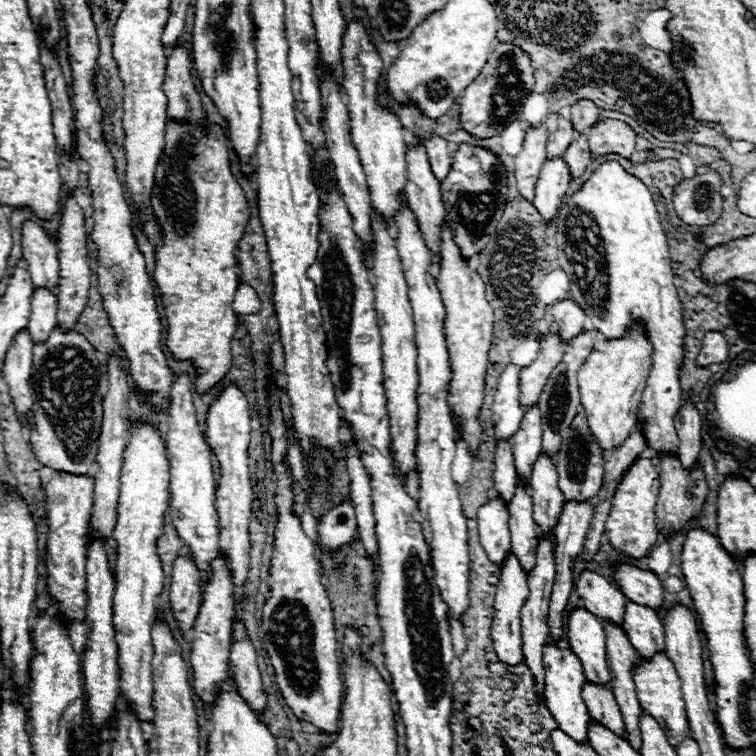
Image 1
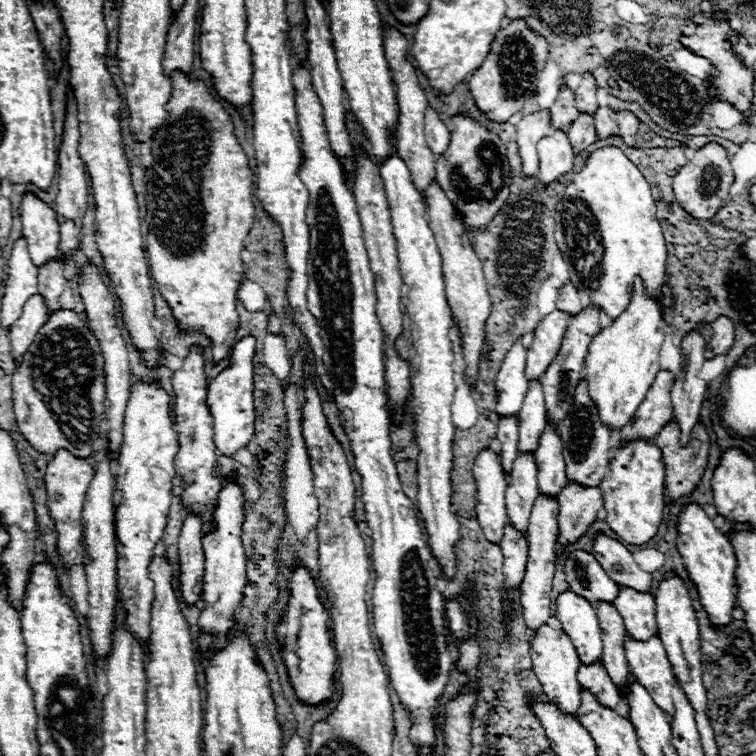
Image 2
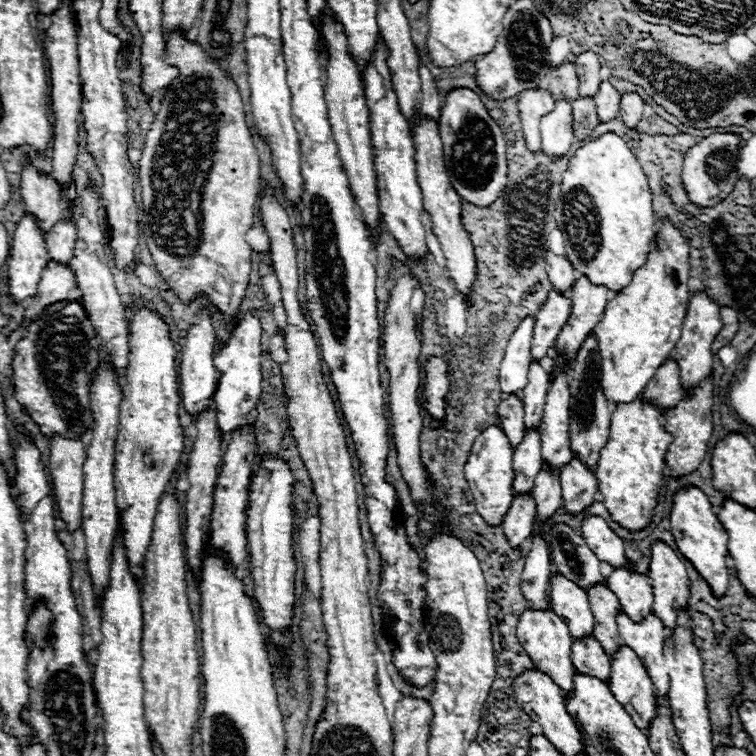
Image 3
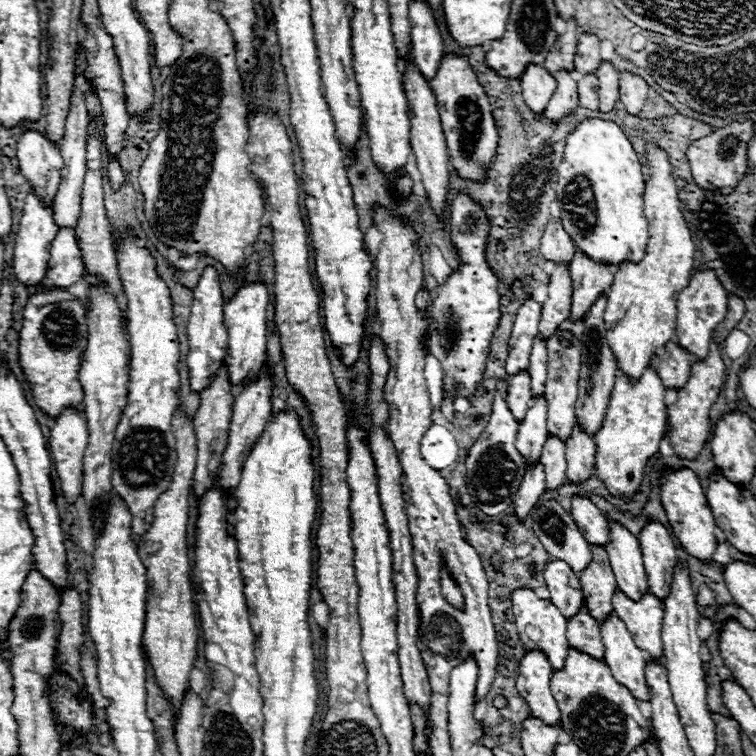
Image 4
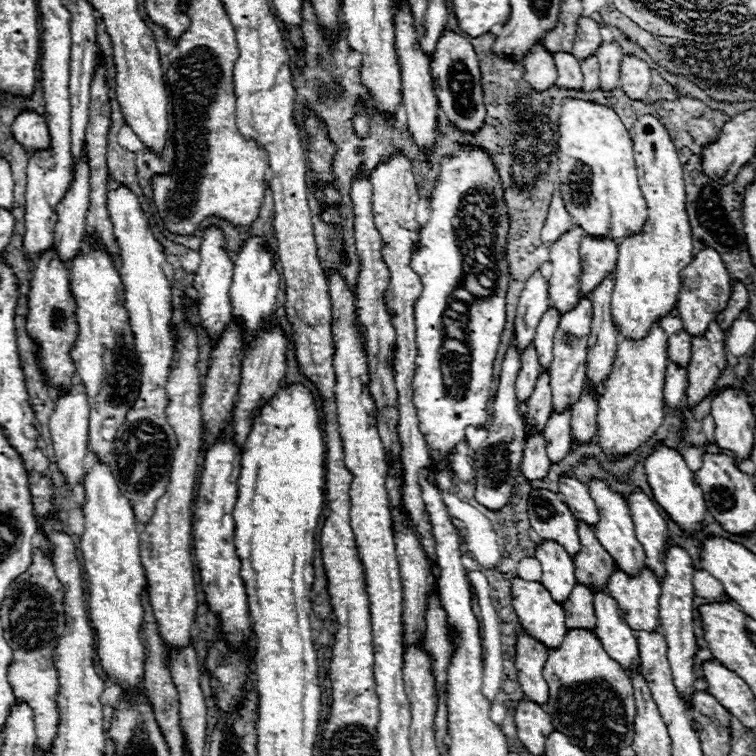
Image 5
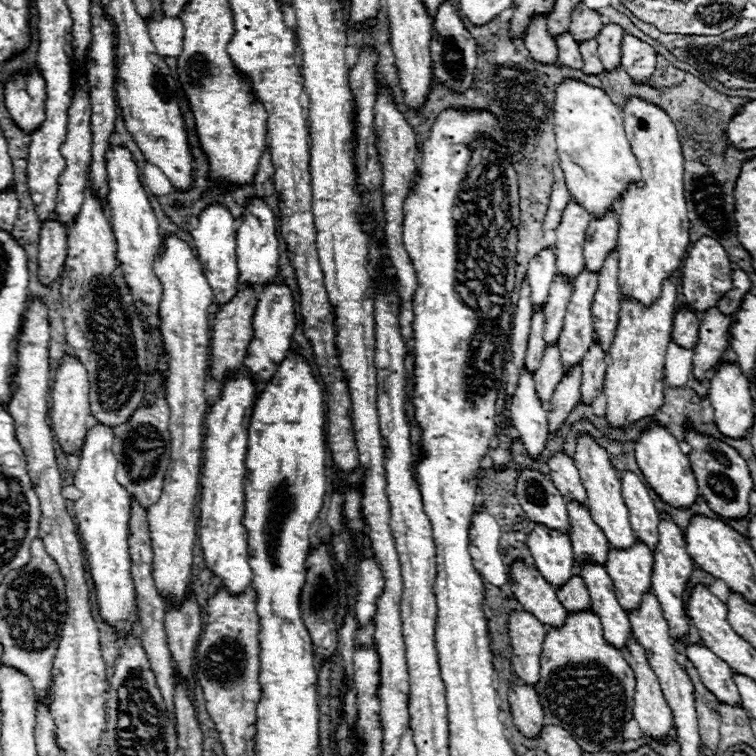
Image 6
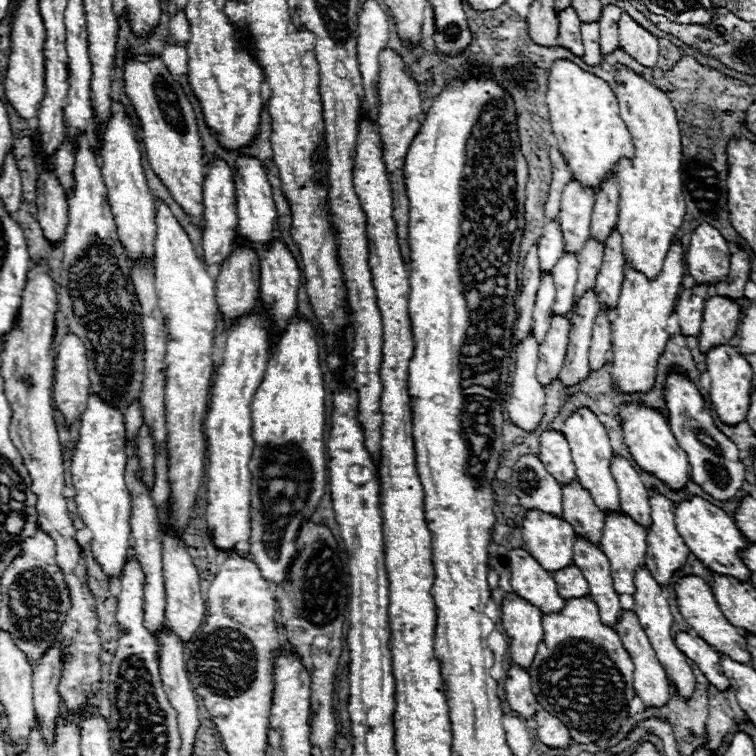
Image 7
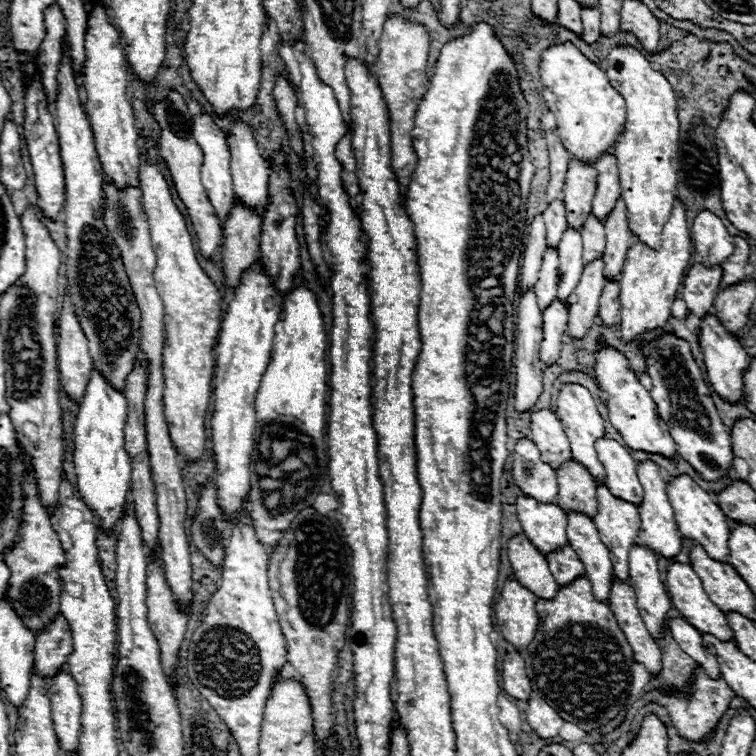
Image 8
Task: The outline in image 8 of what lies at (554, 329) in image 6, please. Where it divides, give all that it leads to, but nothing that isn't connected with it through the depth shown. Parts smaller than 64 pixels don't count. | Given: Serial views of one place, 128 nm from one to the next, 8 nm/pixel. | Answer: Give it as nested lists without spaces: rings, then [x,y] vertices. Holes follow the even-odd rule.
[[[566,228],[560,244],[558,244],[558,258],[560,258],[560,284],[558,284],[558,300],[564,300],[570,296],[570,292],[576,288],[580,274],[584,270],[582,260],[582,236],[574,228]]]

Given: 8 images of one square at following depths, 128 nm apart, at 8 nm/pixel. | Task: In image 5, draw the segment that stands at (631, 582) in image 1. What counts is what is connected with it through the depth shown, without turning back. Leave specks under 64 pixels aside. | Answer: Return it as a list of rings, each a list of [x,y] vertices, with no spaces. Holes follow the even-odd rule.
[[[560,476],[558,492],[562,494],[562,500],[568,504],[568,508],[572,508],[572,514],[576,518],[580,518],[582,522],[586,522],[590,526],[596,526],[598,510],[596,510],[594,500],[590,498],[586,484],[582,484],[580,480],[576,480],[572,476]]]

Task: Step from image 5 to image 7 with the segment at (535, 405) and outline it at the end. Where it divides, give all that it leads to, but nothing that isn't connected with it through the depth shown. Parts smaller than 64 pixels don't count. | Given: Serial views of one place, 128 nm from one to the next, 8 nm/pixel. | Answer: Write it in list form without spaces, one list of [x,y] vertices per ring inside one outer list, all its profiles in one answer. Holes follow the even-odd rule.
[[[552,314],[548,336],[544,338],[544,344],[540,344],[540,356],[538,356],[536,376],[542,386],[548,386],[558,376],[564,364],[564,354],[568,348],[568,330],[570,330],[568,316]]]

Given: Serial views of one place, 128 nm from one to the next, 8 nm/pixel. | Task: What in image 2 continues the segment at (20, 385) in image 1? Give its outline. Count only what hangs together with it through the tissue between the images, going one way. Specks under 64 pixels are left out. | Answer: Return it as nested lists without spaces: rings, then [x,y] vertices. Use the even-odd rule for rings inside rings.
[[[42,294],[30,296],[28,304],[22,310],[22,316],[10,328],[12,356],[16,362],[20,362],[22,354],[28,350],[28,346],[32,344],[38,330],[46,324],[46,320],[48,320],[48,308],[46,308],[44,296]]]

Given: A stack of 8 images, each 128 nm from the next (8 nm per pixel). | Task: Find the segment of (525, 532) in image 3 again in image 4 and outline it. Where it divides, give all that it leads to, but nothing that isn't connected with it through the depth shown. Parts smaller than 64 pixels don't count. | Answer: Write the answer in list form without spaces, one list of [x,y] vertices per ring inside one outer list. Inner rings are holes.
[[[538,460],[524,472],[524,480],[514,496],[514,512],[518,518],[526,518],[530,508],[538,502],[540,494],[546,490],[546,474],[544,464]]]

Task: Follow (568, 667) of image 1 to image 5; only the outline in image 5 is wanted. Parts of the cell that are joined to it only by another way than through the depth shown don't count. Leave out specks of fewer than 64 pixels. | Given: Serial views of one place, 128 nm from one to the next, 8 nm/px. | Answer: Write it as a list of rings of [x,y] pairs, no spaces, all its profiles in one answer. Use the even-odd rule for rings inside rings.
[[[514,578],[512,606],[520,624],[548,650],[562,644],[568,632],[566,622],[560,622],[560,616],[564,616],[564,608],[552,600],[550,592],[540,582]]]

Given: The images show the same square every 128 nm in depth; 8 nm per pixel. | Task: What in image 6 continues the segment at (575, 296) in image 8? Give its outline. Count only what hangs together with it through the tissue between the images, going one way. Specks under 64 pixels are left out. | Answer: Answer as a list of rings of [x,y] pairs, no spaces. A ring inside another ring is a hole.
[[[576,364],[562,376],[560,384],[554,388],[552,398],[546,404],[548,410],[548,428],[556,432],[558,426],[566,420],[574,404],[580,400],[580,382],[582,382],[582,366]]]

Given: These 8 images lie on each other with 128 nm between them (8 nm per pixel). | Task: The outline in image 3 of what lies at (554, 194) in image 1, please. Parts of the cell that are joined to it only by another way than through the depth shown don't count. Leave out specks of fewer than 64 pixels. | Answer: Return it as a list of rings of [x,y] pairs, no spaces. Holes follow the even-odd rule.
[[[564,98],[556,100],[554,110],[540,122],[542,150],[550,156],[562,156],[570,150],[574,140],[572,130],[572,104]]]

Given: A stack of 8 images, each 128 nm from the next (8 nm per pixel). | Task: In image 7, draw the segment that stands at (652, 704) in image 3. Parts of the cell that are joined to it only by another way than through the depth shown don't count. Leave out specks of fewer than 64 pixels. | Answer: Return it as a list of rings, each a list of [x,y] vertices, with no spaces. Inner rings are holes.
[[[576,538],[574,542],[574,564],[584,572],[590,584],[590,598],[596,600],[600,616],[604,624],[614,626],[620,616],[620,602],[614,590],[614,582],[610,576],[610,562],[600,546],[592,544],[586,538]]]

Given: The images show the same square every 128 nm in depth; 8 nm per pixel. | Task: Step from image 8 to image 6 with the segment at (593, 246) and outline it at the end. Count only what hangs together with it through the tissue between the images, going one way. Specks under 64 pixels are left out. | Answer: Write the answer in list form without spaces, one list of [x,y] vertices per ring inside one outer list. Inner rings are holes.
[[[584,268],[580,272],[580,278],[574,280],[574,292],[566,310],[564,326],[558,338],[558,348],[562,352],[564,360],[564,370],[568,366],[580,362],[594,338],[594,328],[592,328],[592,298],[598,286],[598,272],[590,272]]]

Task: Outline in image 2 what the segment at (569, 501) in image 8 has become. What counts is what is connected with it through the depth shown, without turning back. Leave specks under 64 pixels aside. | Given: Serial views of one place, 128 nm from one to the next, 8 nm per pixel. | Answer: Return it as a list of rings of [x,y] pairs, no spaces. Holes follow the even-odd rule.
[[[600,600],[600,602],[594,602],[594,608],[596,608],[598,624],[602,630],[602,644],[604,644],[602,662],[608,674],[612,676],[612,682],[618,684],[620,688],[630,676],[628,660],[624,654],[624,638],[626,638],[624,620],[612,602]]]

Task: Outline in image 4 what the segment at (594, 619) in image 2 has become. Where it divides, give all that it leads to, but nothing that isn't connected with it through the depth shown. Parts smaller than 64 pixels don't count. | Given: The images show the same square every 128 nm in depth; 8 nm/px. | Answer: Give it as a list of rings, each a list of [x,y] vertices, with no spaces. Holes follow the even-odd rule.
[[[548,560],[542,568],[546,588],[550,590],[550,600],[564,612],[566,618],[574,616],[584,600],[578,574],[564,560]]]

